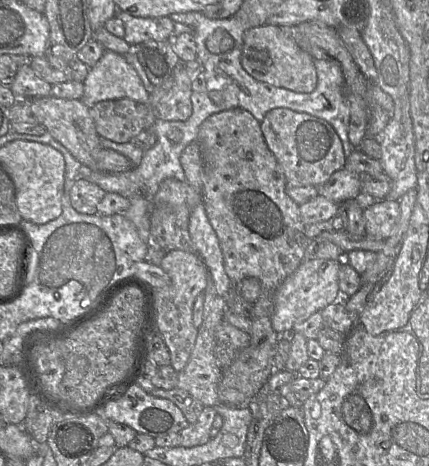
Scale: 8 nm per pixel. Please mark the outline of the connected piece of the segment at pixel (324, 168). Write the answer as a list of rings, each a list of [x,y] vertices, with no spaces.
[[[275,108],[265,115],[261,129],[266,144],[282,167],[289,186],[319,187],[346,165],[347,157],[339,135],[331,124],[321,118],[288,108]]]

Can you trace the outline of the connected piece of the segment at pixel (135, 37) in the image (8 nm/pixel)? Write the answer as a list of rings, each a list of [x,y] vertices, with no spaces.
[[[118,10],[115,17],[122,21],[125,29],[124,39],[132,48],[149,40],[173,40],[174,21],[168,16],[135,17]]]

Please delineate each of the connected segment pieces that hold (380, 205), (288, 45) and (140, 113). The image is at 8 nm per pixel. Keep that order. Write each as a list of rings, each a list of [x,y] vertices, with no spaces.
[[[377,200],[364,209],[365,233],[377,240],[390,237],[400,216],[400,203],[395,200]]]
[[[264,24],[244,32],[241,65],[257,81],[275,87],[298,93],[311,93],[317,86],[314,59],[286,35],[279,26]]]
[[[129,98],[100,101],[91,106],[98,135],[116,143],[126,143],[143,130],[151,130],[157,120],[148,103]]]

